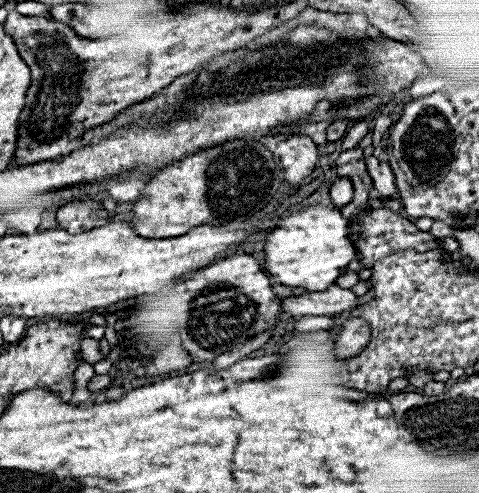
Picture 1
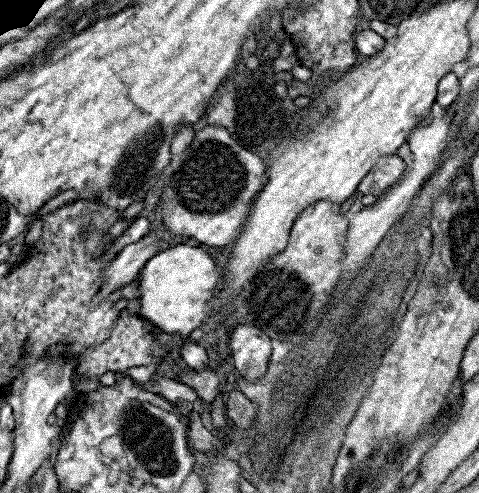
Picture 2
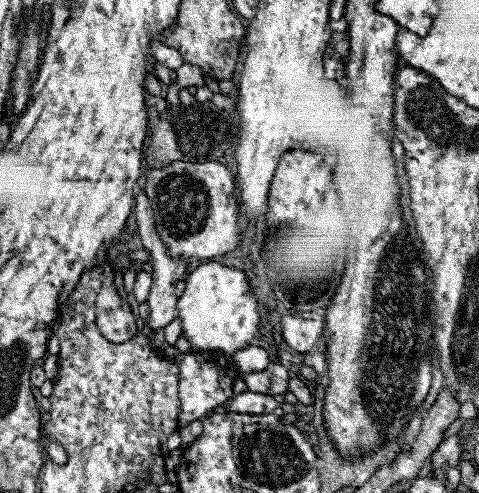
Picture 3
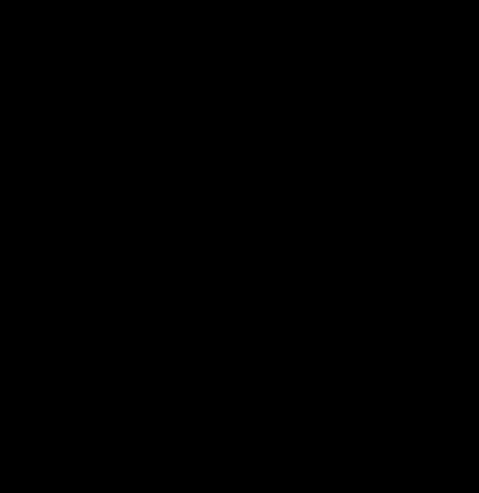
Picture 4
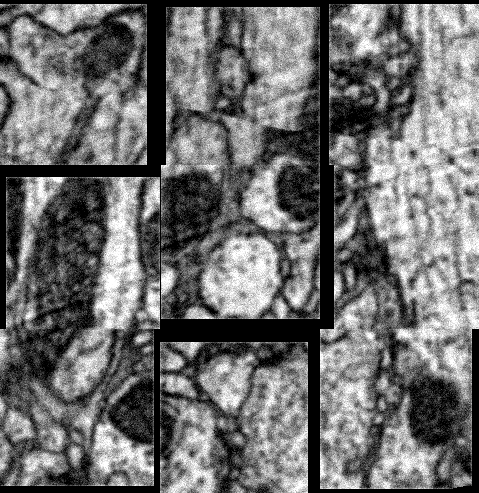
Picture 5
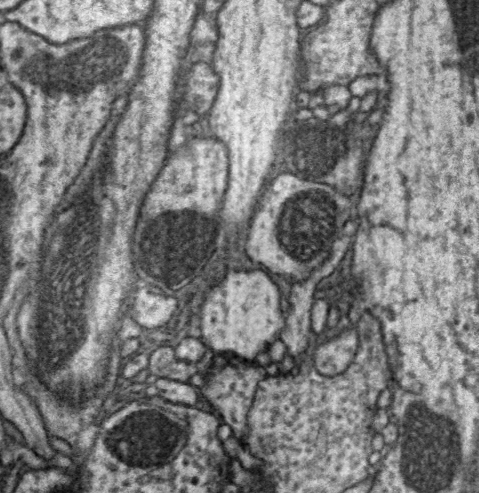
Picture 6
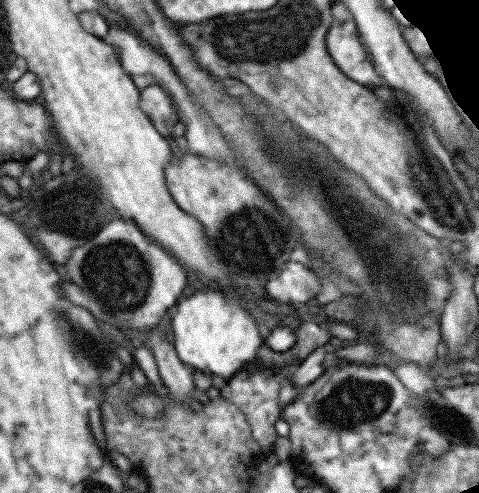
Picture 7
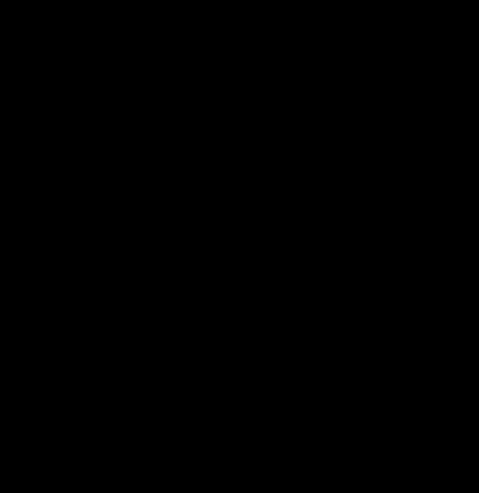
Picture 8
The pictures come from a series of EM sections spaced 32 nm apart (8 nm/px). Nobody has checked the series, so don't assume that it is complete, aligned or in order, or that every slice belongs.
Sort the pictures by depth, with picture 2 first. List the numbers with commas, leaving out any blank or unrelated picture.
2, 7, 1, 6, 3, 5

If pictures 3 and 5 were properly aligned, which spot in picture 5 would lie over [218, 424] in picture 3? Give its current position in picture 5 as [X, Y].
[201, 413]

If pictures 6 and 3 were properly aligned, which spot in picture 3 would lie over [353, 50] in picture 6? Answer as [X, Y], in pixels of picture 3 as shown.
[191, 24]

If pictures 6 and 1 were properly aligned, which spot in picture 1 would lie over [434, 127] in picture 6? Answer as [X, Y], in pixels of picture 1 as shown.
[129, 447]

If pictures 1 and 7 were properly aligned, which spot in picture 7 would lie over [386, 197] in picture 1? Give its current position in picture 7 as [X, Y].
[291, 382]

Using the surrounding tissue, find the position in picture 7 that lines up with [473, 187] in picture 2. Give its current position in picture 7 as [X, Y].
[193, 24]

